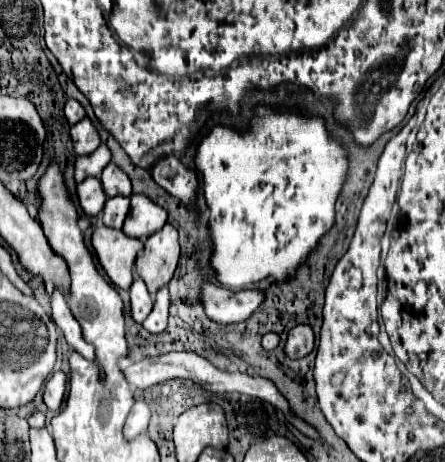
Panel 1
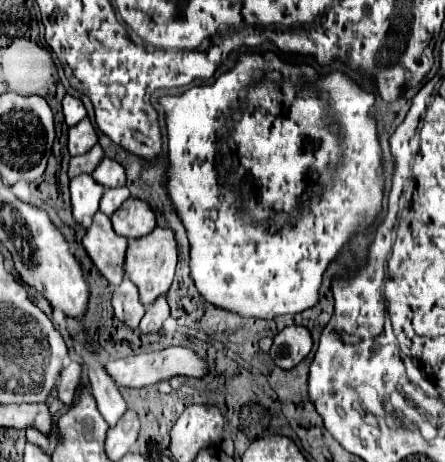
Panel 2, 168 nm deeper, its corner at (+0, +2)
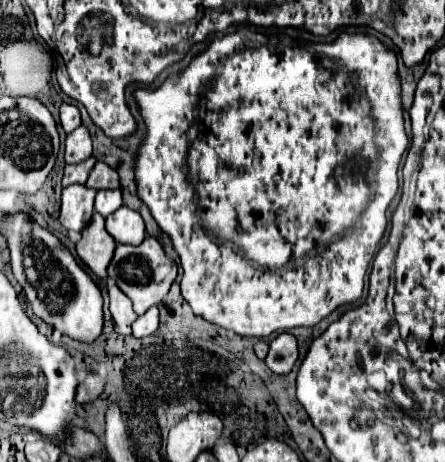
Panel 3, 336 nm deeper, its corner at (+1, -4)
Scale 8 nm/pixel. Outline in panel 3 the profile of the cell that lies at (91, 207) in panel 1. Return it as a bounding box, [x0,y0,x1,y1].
[59,185,97,231]

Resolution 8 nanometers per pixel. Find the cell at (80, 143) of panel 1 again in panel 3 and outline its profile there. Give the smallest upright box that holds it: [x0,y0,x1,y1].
[65,127,91,163]

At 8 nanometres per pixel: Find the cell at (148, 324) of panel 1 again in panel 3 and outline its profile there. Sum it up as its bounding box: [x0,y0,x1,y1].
[133,307,159,337]

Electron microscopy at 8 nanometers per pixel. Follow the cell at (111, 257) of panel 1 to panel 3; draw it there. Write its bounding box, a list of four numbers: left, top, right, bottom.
[77,213,117,279]

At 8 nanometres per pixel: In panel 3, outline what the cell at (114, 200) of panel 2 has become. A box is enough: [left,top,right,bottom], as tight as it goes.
[95,189,123,217]

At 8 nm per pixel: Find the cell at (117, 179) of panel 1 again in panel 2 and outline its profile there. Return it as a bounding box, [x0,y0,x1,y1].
[92,157,126,187]

